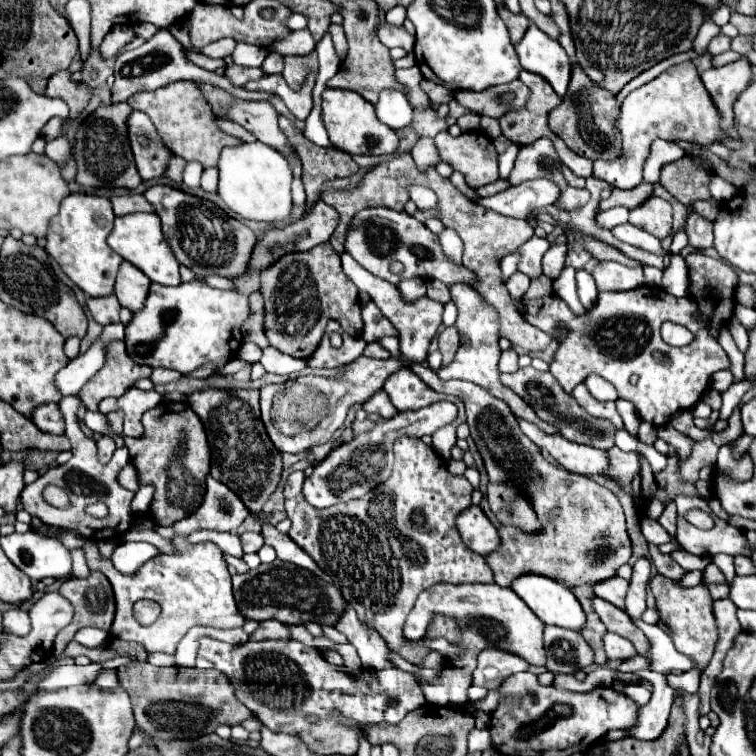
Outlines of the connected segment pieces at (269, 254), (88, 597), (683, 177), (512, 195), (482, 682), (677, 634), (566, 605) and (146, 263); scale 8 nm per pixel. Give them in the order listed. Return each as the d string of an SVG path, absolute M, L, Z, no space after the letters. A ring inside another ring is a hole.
M312 210L312 212L304 214L300 220L284 226L282 230L280 228L266 230L254 244L246 276L250 276L252 270L262 272L266 268L270 268L274 262L278 262L282 256L286 256L290 252L306 252L306 250L312 250L314 246L318 246L322 242L328 242L334 230L336 230L336 212L334 210Z
M90 572L86 578L70 578L70 580L64 580L58 588L58 592L68 598L74 606L74 618L72 622L62 628L54 640L54 654L62 654L66 644L74 638L74 634L84 628L84 626L96 626L100 630L106 630L110 632L112 628L112 622L114 622L114 610L116 610L116 604L114 604L114 592L108 578L102 574L102 572Z
M688 156L666 164L662 168L662 176L660 176L660 184L682 204L690 206L696 200L708 200L710 192L708 192L708 182L710 182L710 174L706 174L704 170L700 170Z
M536 178L520 186L512 186L500 194L480 198L478 204L510 218L526 218L538 208L556 204L558 198L560 198L560 188L552 180Z
M484 648L478 656L478 666L474 670L474 684L492 690L498 688L508 676L524 672L526 668L528 662L512 652L504 652L498 648Z
M657 574L650 580L650 588L656 598L656 608L660 612L660 622L664 630L674 640L674 646L684 656L692 658L696 670L704 670L712 658L716 646L716 620L712 620L712 596L708 596L706 586L684 588L674 580Z
M522 574L510 588L544 624L576 630L584 626L584 610L564 584L542 574Z
M136 212L114 220L114 230L108 236L108 246L118 252L124 260L132 262L136 268L140 268L152 282L164 284L164 286L178 286L180 274L176 258L172 256L168 242L162 236L160 230L160 218L154 212Z

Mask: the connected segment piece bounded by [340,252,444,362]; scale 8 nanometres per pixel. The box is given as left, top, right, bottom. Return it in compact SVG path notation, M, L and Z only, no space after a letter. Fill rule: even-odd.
M344 252L340 258L342 258L344 274L356 284L356 288L358 288L360 292L366 292L366 294L372 298L372 302L378 304L378 308L382 310L382 314L384 314L396 328L400 328L400 350L402 350L404 358L406 358L408 362L410 362L410 360L414 360L414 362L426 360L430 342L432 342L432 338L436 336L436 332L438 332L438 328L440 328L440 324L442 324L442 308L444 308L444 304L442 304L442 302L436 302L436 300L430 300L428 296L422 296L422 298L418 298L418 300L414 300L414 302L406 302L406 300L400 296L400 292L398 292L398 288L396 288L394 284L390 284L390 282L386 282L386 280L370 274L368 270L364 270L348 252Z

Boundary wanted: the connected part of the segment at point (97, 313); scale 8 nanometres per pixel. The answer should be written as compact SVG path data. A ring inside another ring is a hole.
M114 294L110 296L100 296L100 298L88 298L88 310L92 314L92 318L106 326L106 324L112 324L112 322L118 322L118 312L120 312L120 304L116 300Z

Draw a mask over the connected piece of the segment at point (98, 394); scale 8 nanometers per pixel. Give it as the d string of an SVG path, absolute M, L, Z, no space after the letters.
M114 340L106 346L104 366L88 380L88 384L84 384L78 396L88 410L98 410L100 400L108 396L114 396L114 398L122 396L132 386L134 380L150 378L150 374L152 374L152 368L138 366L136 362L132 362L124 342Z

